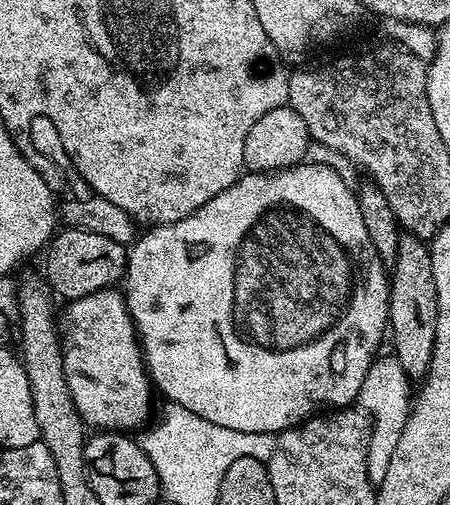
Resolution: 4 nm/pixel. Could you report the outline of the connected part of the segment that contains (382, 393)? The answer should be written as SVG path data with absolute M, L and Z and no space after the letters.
M391 353L384 354L373 359L358 396L359 410L370 416L372 425L372 440L368 443L368 476L373 485L379 485L382 477L386 477L386 465L390 465L390 457L394 457L394 449L398 449L398 437L402 437L402 429L406 429L408 413L414 402L414 383L409 379L406 369L402 369L402 361L398 361Z

